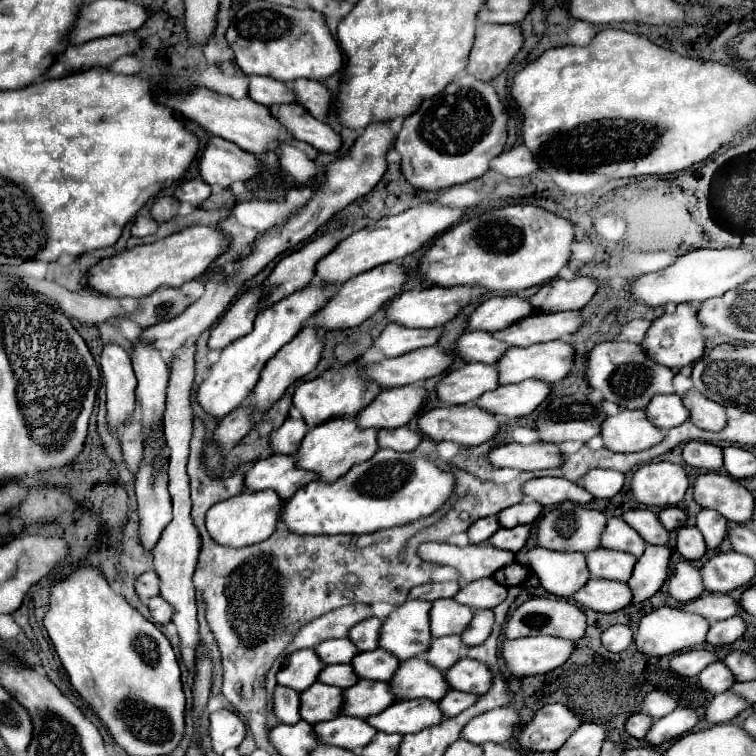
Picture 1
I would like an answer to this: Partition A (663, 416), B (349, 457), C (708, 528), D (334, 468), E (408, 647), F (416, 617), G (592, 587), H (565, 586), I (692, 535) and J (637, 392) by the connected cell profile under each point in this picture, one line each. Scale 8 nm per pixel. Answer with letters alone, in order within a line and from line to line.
A
B D
C
E F
G
H
I
J

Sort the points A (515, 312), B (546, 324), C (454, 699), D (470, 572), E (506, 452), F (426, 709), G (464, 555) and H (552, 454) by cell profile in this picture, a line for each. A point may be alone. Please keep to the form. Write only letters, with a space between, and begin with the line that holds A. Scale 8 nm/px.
A
B
C
D G
E H
F

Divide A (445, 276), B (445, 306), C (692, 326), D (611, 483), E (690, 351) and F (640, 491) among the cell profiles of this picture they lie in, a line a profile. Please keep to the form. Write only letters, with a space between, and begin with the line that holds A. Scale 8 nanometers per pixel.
A
B
C E
D
F

